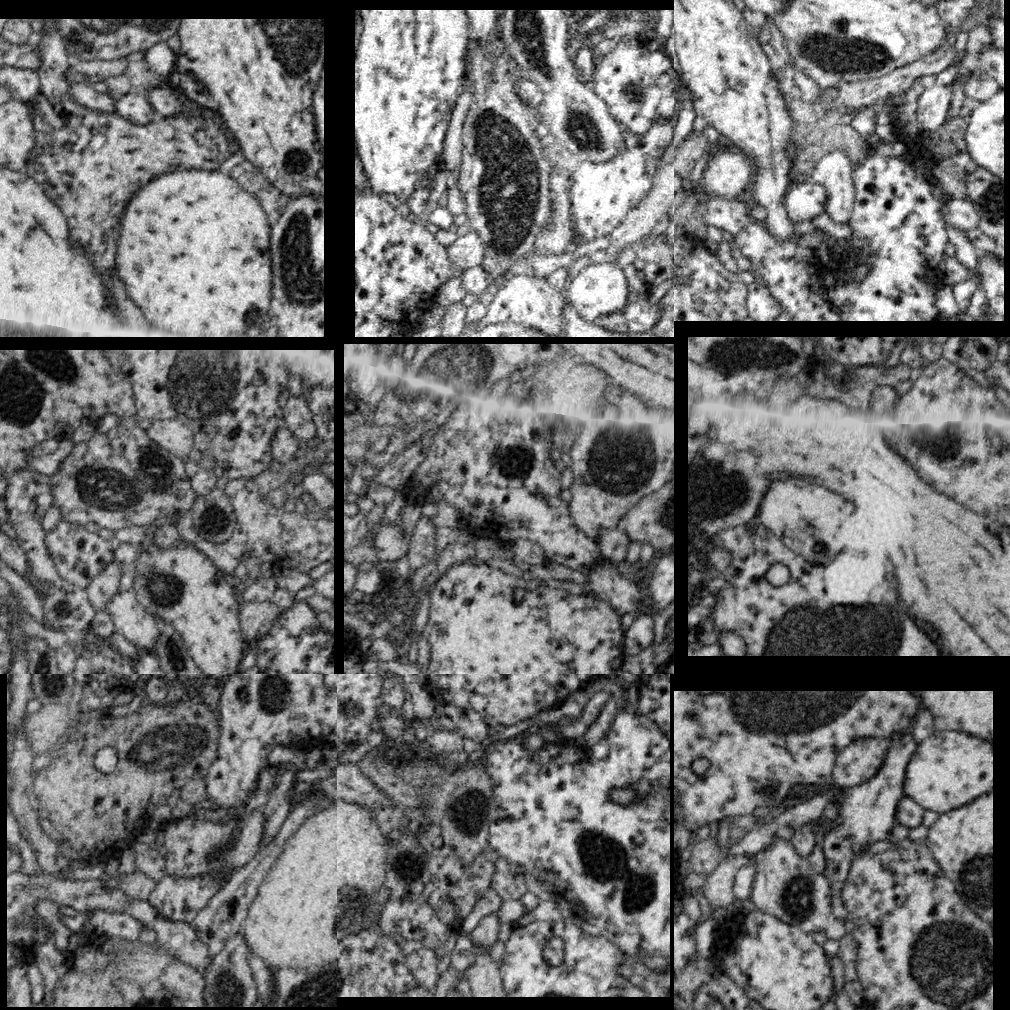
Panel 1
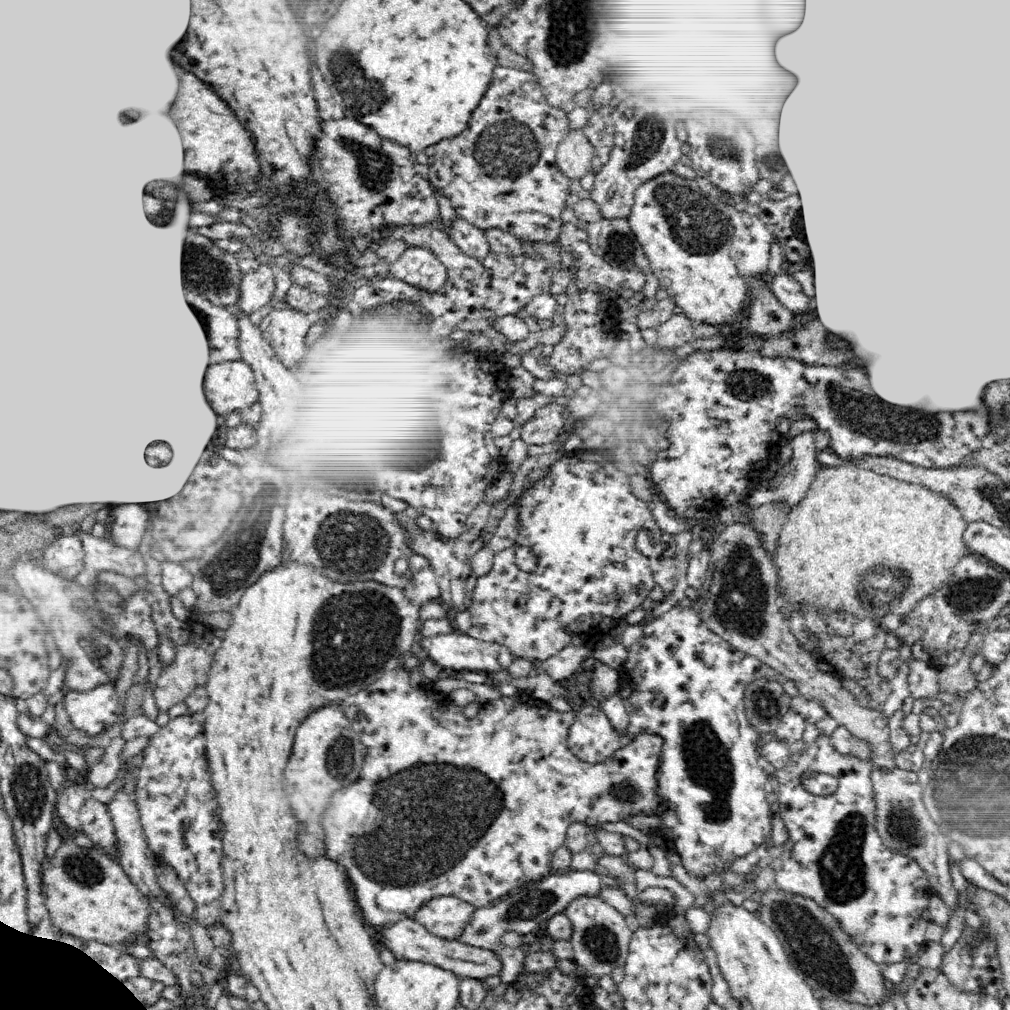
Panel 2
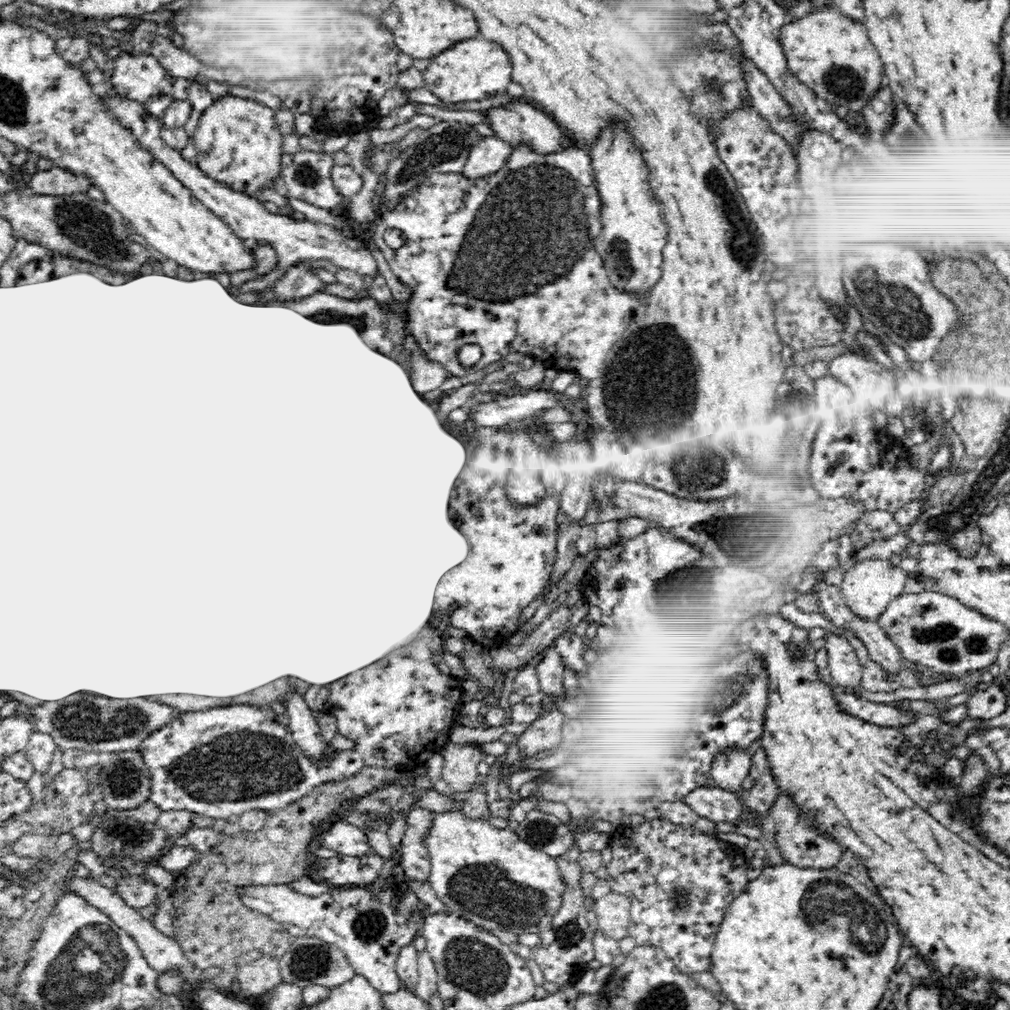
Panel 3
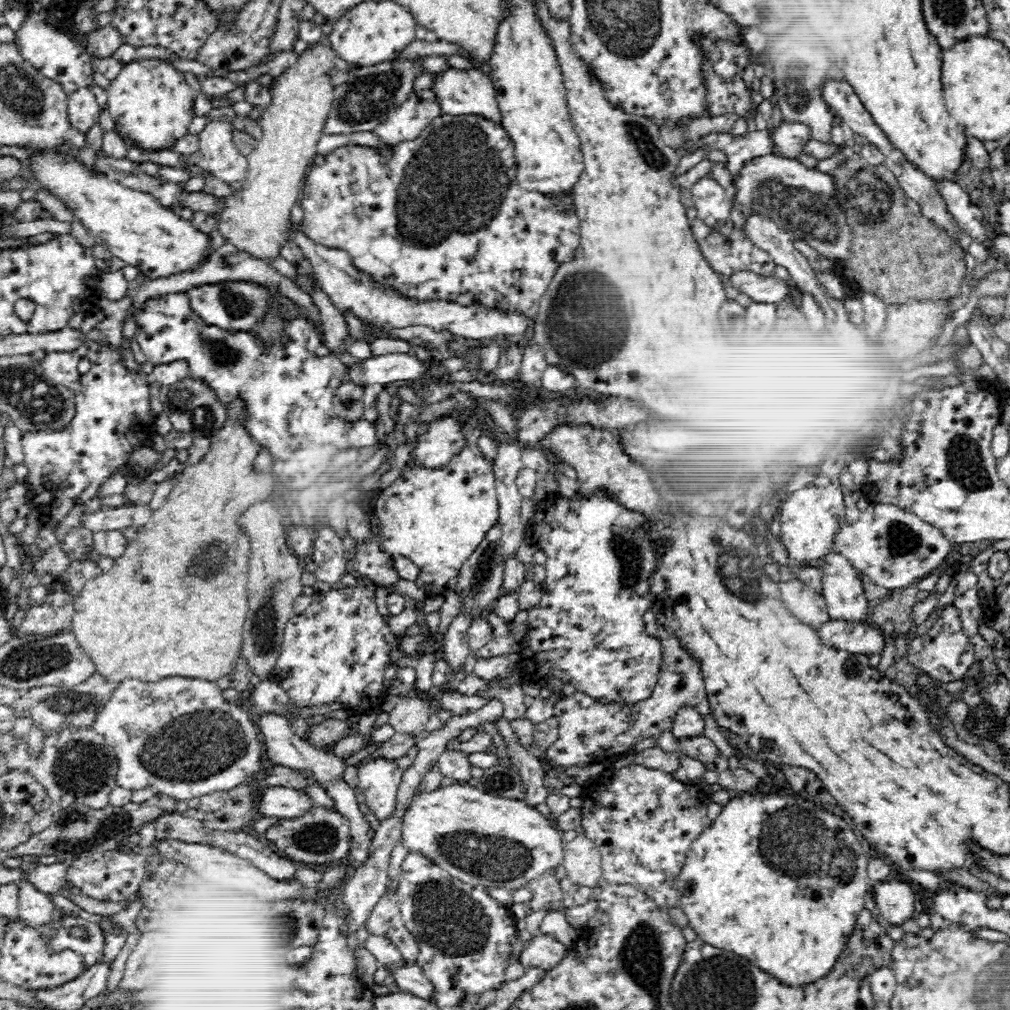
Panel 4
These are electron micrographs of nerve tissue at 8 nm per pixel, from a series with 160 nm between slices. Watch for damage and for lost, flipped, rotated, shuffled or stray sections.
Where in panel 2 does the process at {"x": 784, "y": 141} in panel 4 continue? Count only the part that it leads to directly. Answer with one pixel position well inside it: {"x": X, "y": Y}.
{"x": 93, "y": 712}

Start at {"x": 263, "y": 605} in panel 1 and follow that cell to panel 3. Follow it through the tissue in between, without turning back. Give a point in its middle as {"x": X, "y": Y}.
{"x": 461, "y": 763}

